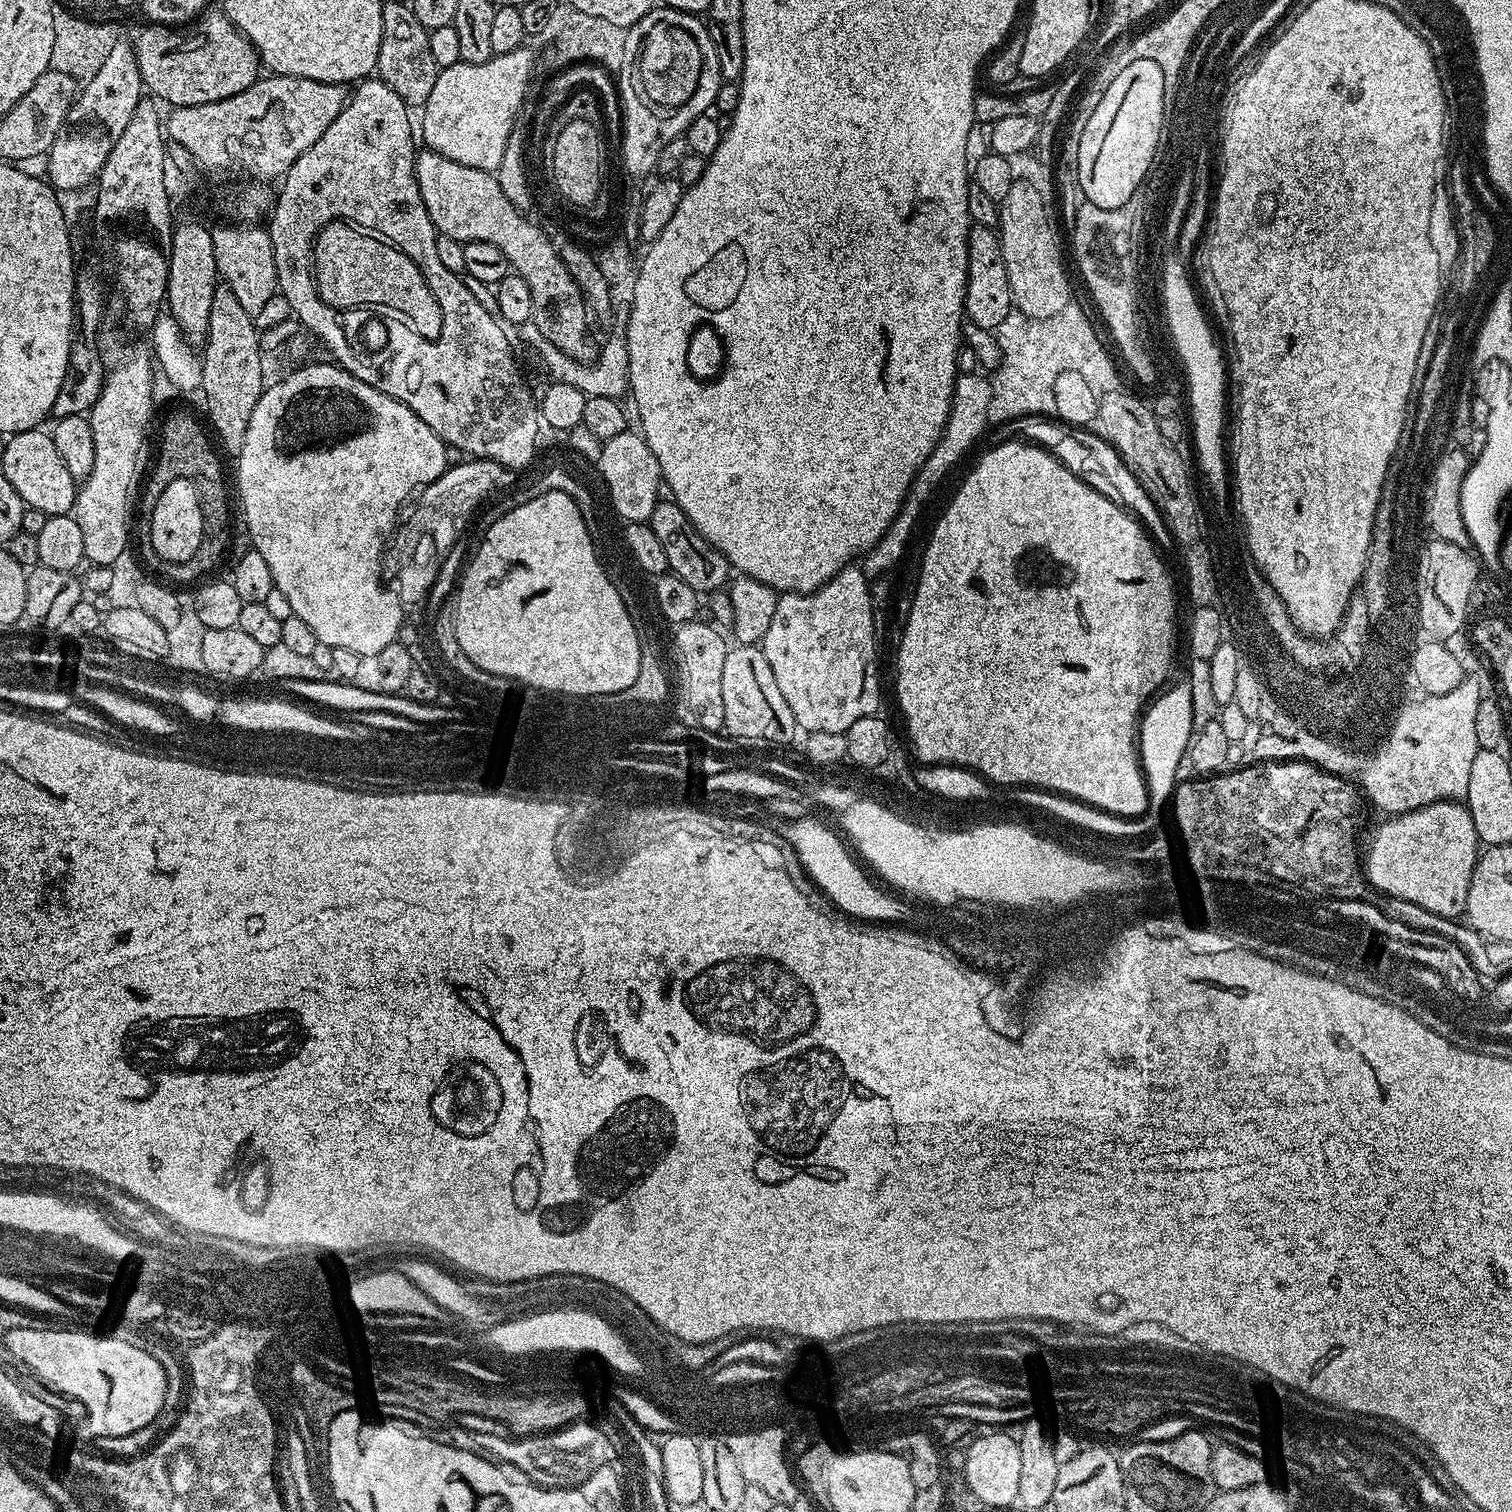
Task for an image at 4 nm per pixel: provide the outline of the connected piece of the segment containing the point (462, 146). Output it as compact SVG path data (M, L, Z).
M525 46L510 54L492 55L486 62L478 65L458 63L449 68L442 68L434 82L434 90L430 90L430 98L426 98L422 115L418 120L418 132L424 135L424 140L431 151L442 154L462 166L477 168L483 172L495 173L502 162L502 154L506 154L506 142L510 138L516 116L524 99L528 96L528 87L534 83L532 71L537 56L531 47Z

